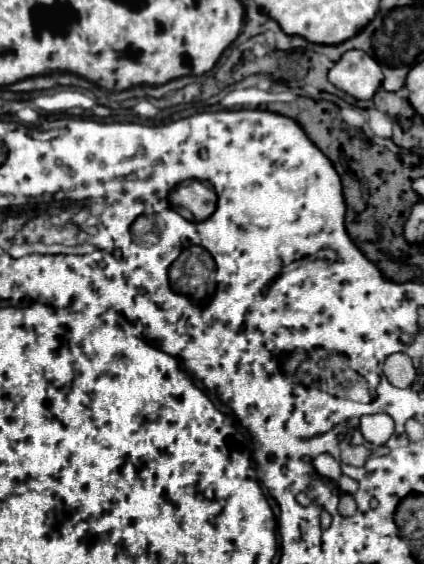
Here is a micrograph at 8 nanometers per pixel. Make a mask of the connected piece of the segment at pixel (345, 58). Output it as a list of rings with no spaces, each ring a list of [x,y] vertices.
[[[350,49],[334,63],[328,79],[356,99],[370,99],[382,83],[382,69],[374,57],[360,49]]]

